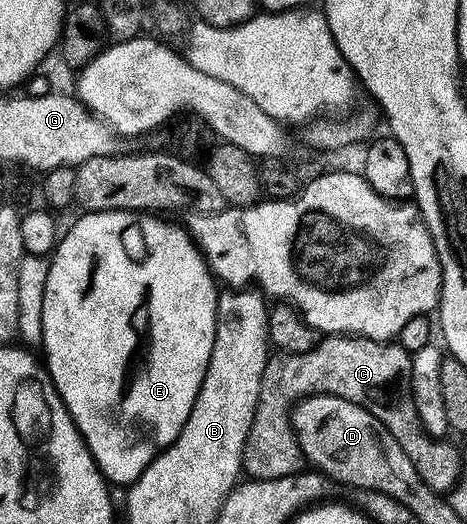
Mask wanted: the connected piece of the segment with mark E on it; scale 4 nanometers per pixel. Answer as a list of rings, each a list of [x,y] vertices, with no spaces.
[[[86,212],[66,233],[64,231],[61,233],[48,260],[50,269],[47,274],[47,285],[44,286],[43,336],[40,345],[41,351],[46,351],[44,367],[49,372],[50,381],[54,383],[54,388],[60,394],[68,414],[78,427],[79,434],[85,438],[96,466],[114,486],[133,484],[160,455],[162,449],[167,448],[178,437],[184,422],[188,422],[188,414],[192,414],[196,394],[200,394],[200,386],[204,382],[204,374],[212,358],[220,288],[214,273],[206,265],[206,259],[198,251],[197,244],[190,239],[190,233],[185,227],[178,225],[177,228],[166,220],[169,219],[137,212]]]

